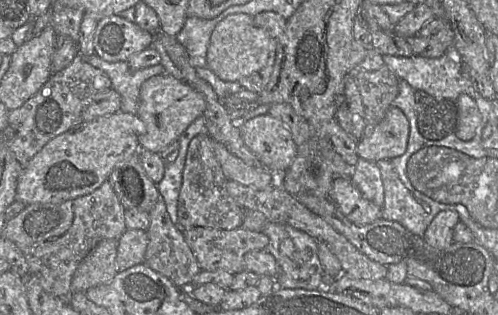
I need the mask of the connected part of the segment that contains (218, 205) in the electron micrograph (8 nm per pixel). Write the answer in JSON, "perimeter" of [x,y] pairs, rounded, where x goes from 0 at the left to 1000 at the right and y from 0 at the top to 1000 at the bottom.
{"perimeter":[[[402,422],[382,448],[365,556],[355,679],[363,727],[412,721],[466,730],[486,717],[490,663],[458,616],[456,565],[428,476],[428,438]]]}

